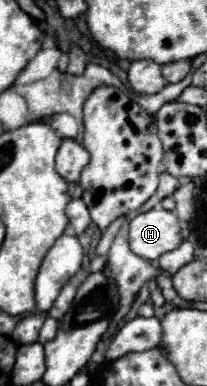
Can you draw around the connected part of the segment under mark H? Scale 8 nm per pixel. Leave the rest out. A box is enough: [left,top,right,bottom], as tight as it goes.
[128,207,182,261]

